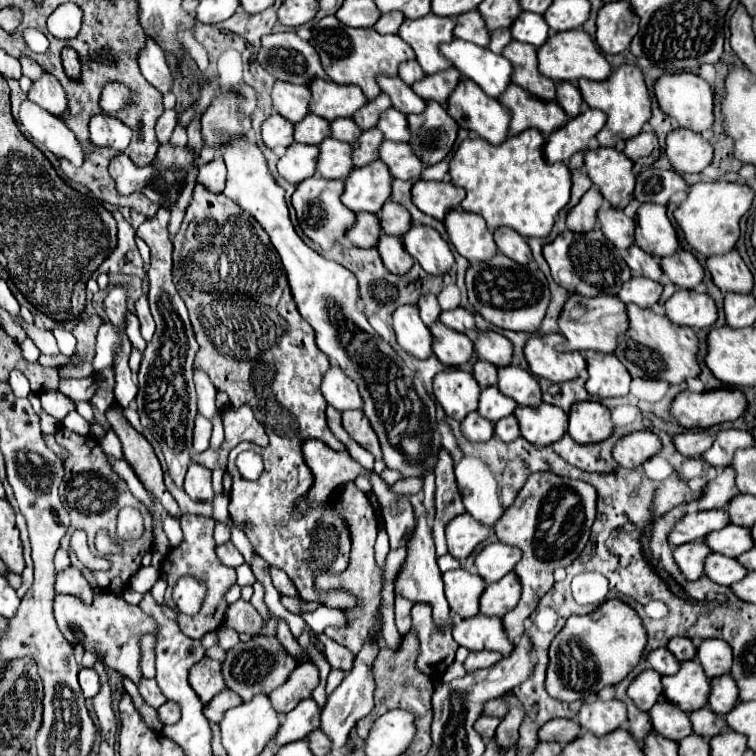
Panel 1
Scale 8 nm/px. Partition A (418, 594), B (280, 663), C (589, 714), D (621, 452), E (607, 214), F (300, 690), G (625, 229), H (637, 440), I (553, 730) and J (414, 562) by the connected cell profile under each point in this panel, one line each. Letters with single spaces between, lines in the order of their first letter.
A J
B
C
D H
E G
F
I

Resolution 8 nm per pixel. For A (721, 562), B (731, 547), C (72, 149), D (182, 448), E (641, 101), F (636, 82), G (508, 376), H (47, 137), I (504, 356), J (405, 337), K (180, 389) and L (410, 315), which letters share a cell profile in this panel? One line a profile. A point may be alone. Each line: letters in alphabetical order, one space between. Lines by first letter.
A
B
C H
D K
E F
G
I
J L

